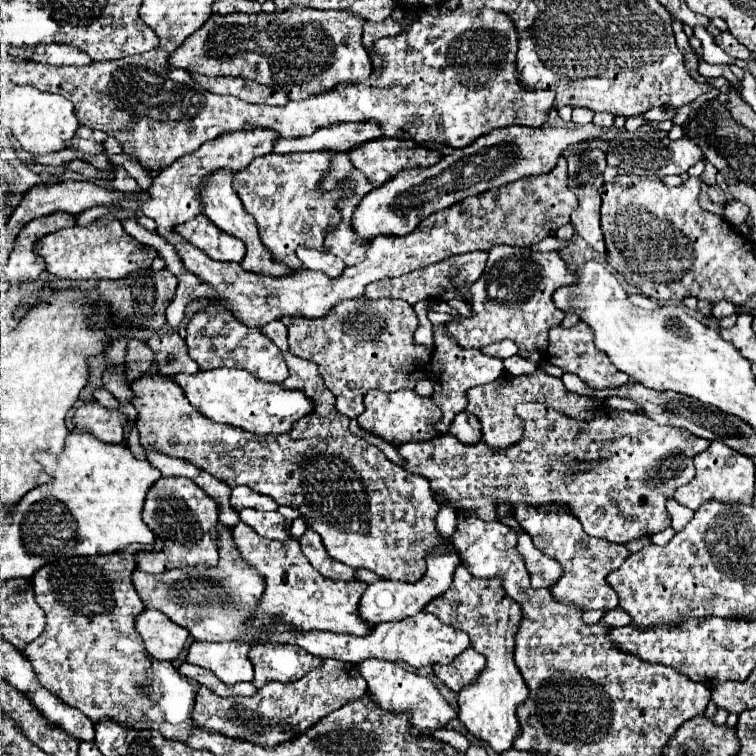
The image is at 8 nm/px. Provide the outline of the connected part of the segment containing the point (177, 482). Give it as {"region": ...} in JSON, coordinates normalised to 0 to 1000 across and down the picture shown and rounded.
{"region":[[[212,631],[193,655],[190,689],[201,697],[204,708],[212,708],[217,716],[214,729],[188,729],[183,731],[183,753],[190,758],[214,758],[222,753],[288,747],[288,665],[257,636],[243,631]]]}

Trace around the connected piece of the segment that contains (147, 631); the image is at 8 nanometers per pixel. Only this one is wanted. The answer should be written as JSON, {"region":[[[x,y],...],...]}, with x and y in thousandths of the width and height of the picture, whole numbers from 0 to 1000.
{"region":[[[188,808],[180,816],[180,835],[188,840],[193,861],[209,874],[230,874],[249,845],[249,832],[233,827],[212,808]]]}

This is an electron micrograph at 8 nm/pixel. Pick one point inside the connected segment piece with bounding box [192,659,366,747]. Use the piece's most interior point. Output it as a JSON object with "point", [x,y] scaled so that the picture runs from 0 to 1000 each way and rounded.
{"point":[369,940]}

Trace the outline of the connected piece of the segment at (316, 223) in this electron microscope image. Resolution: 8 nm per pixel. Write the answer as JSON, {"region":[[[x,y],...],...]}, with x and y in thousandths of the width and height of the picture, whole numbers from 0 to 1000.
{"region":[[[421,200],[421,202],[381,202],[381,205],[365,205],[365,202],[354,202],[347,208],[339,208],[325,224],[312,229],[312,255],[320,263],[323,276],[339,290],[341,303],[344,303],[344,316],[349,321],[349,327],[360,335],[360,343],[365,343],[368,348],[378,351],[386,358],[397,358],[397,343],[392,340],[392,329],[394,327],[407,327],[407,329],[421,329],[421,332],[431,332],[429,324],[429,311],[442,306],[450,295],[450,276],[447,276],[447,266],[452,261],[452,255],[458,255],[452,247],[450,250],[439,250],[439,253],[426,253],[423,250],[423,239],[437,229],[437,218],[439,218],[439,208],[444,208],[447,202],[460,202],[460,200]]]}

